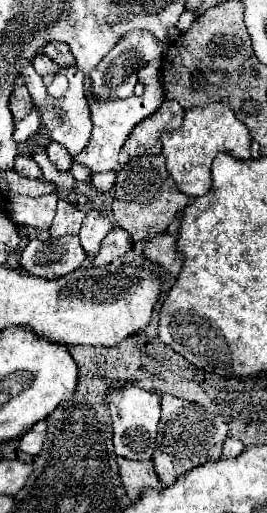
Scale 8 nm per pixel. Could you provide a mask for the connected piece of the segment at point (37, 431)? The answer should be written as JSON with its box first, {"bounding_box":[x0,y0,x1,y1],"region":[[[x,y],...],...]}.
{"bounding_box":[20,421,46,455],"region":[[[46,421],[36,423],[22,439],[20,439],[20,449],[28,455],[38,455],[38,451],[42,449],[42,441],[46,437]]]}

